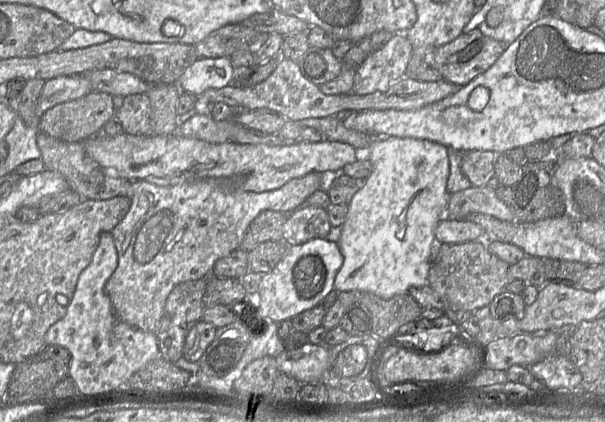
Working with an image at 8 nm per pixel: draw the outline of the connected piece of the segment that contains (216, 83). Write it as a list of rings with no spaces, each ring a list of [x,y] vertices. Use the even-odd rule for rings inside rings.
[[[230,57],[198,58],[180,76],[177,85],[181,91],[201,96],[208,89],[219,89],[233,83],[233,68]]]

